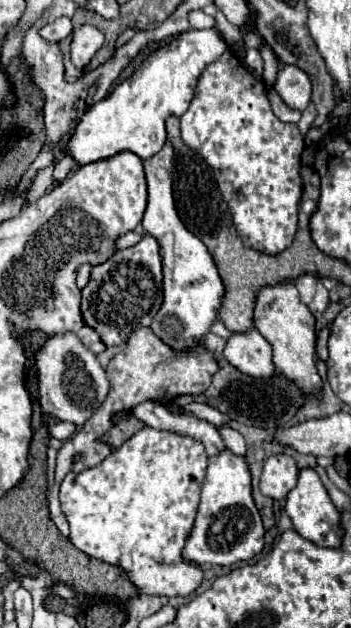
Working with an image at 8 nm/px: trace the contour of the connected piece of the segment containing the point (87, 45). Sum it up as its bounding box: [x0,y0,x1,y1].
[70,24,104,70]

